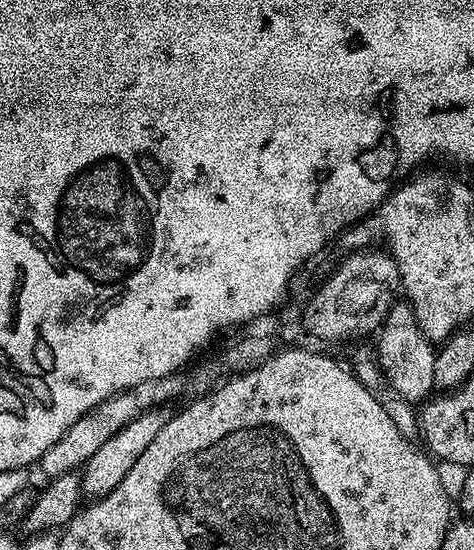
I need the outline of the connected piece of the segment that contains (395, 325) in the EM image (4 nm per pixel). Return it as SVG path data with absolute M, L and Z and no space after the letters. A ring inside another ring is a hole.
M393 302L388 316L384 318L384 326L378 332L378 338L380 340L376 343L374 358L380 364L380 372L388 388L413 405L427 400L434 391L434 357L437 348L416 324L414 313L407 302Z

